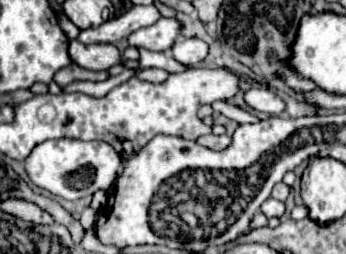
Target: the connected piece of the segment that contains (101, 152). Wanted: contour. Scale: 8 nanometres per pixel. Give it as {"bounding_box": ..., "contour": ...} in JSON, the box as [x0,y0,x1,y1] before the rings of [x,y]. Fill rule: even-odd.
{"bounding_box":[24,140,122,200],"contour":[[[46,140],[34,148],[26,158],[24,166],[34,184],[66,200],[78,200],[94,194],[96,190],[108,190],[118,174],[122,158],[106,142],[84,142],[84,140]]]}

